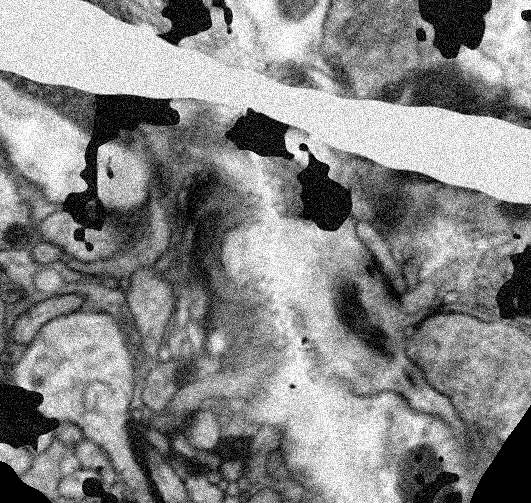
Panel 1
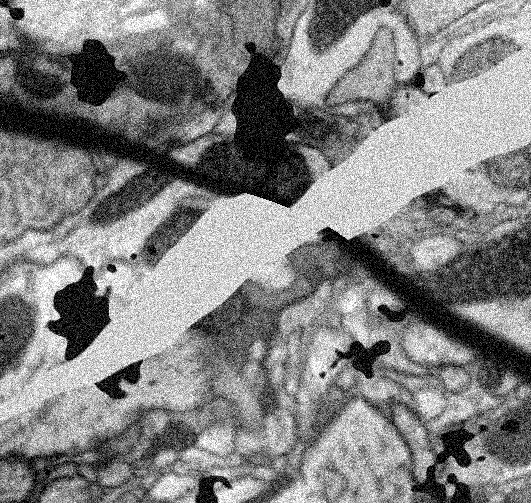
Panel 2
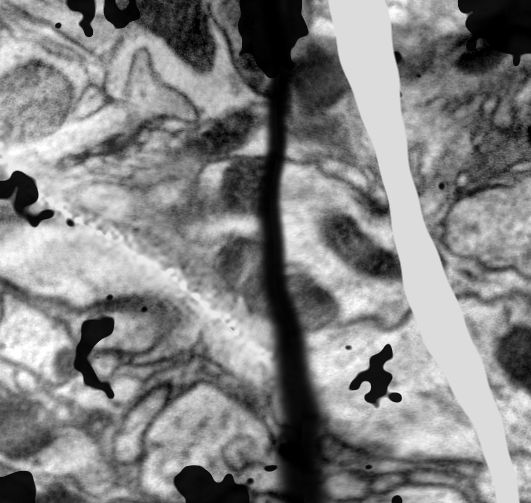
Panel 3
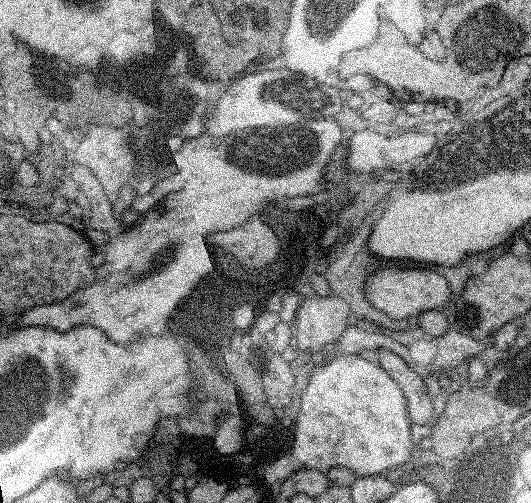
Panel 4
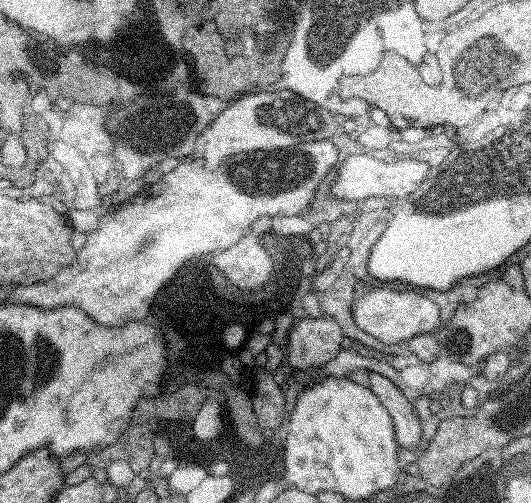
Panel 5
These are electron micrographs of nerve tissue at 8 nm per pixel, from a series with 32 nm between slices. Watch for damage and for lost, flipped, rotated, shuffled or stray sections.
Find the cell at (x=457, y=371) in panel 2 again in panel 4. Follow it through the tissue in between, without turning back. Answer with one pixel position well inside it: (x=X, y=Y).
(x=436, y=323)

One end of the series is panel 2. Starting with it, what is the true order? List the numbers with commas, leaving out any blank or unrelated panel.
2, 3, 1, 4, 5

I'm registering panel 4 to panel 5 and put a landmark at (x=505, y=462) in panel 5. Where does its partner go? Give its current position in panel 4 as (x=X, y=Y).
(x=516, y=433)

